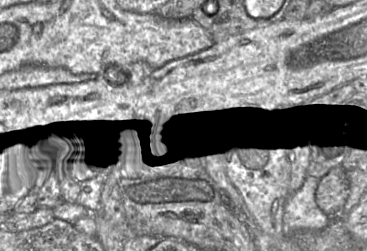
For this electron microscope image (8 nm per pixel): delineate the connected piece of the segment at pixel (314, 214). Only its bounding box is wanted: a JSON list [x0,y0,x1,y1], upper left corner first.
[283,176,330,235]

